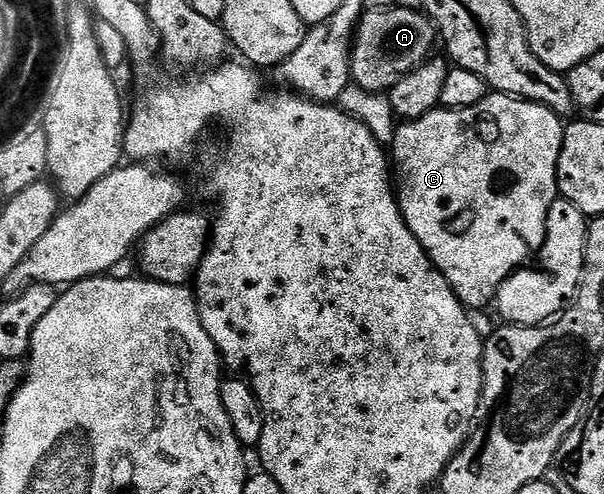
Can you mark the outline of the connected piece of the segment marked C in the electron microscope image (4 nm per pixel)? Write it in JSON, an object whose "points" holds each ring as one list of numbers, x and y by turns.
{"points":[[488,94,476,106,467,108,443,108,441,106,429,112,422,120,407,120,399,123,394,129,392,145,392,168,396,173,396,195,402,211,404,222,412,234,424,246,428,258,444,274,444,278,452,286,452,290,465,304,467,309,482,310,495,303,498,291,509,276,514,275,527,263,530,255,541,253,542,243,546,241,546,223,548,210,552,202,559,199,558,195,558,163,562,149,563,117,556,115,543,104,534,104,531,100,519,100,517,96]]}

